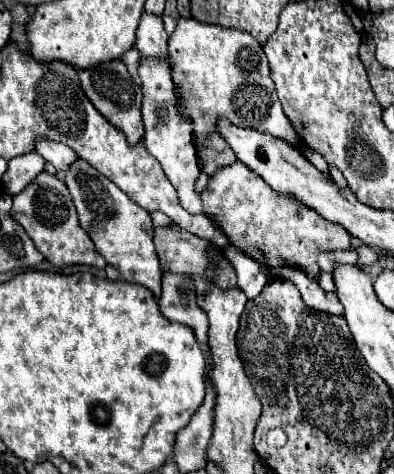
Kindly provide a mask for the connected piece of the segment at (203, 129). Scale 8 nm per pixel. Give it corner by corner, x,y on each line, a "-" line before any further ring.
179,18
179,24
169,38
169,62
173,66
171,78
175,82
175,94
179,94
179,114
187,122
191,122
197,148
205,142
205,138
209,138
209,134
217,132
217,122
223,118
227,118
235,126
249,126
279,136
291,142
293,146
299,144
299,136
295,134
287,116
283,114
281,102
275,94
275,84
269,76
269,64
263,54
263,48
247,32
215,24
203,24
195,18

